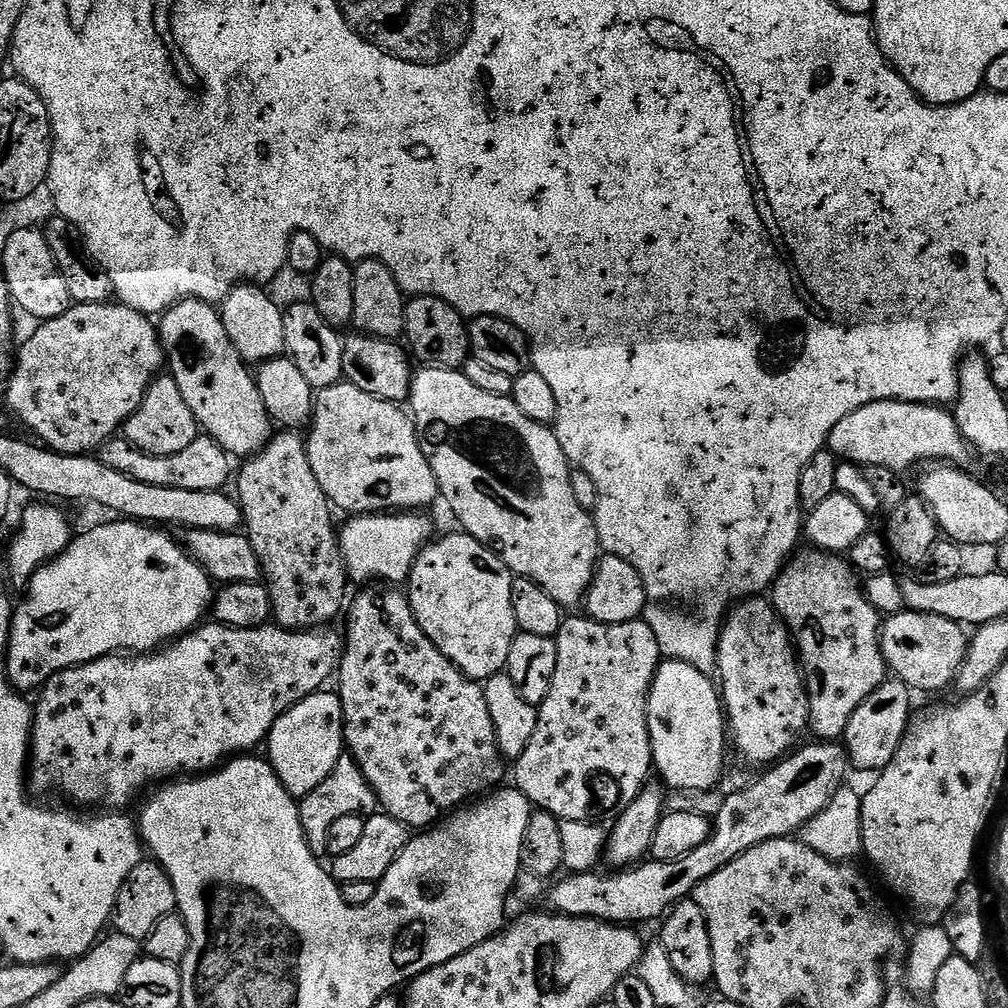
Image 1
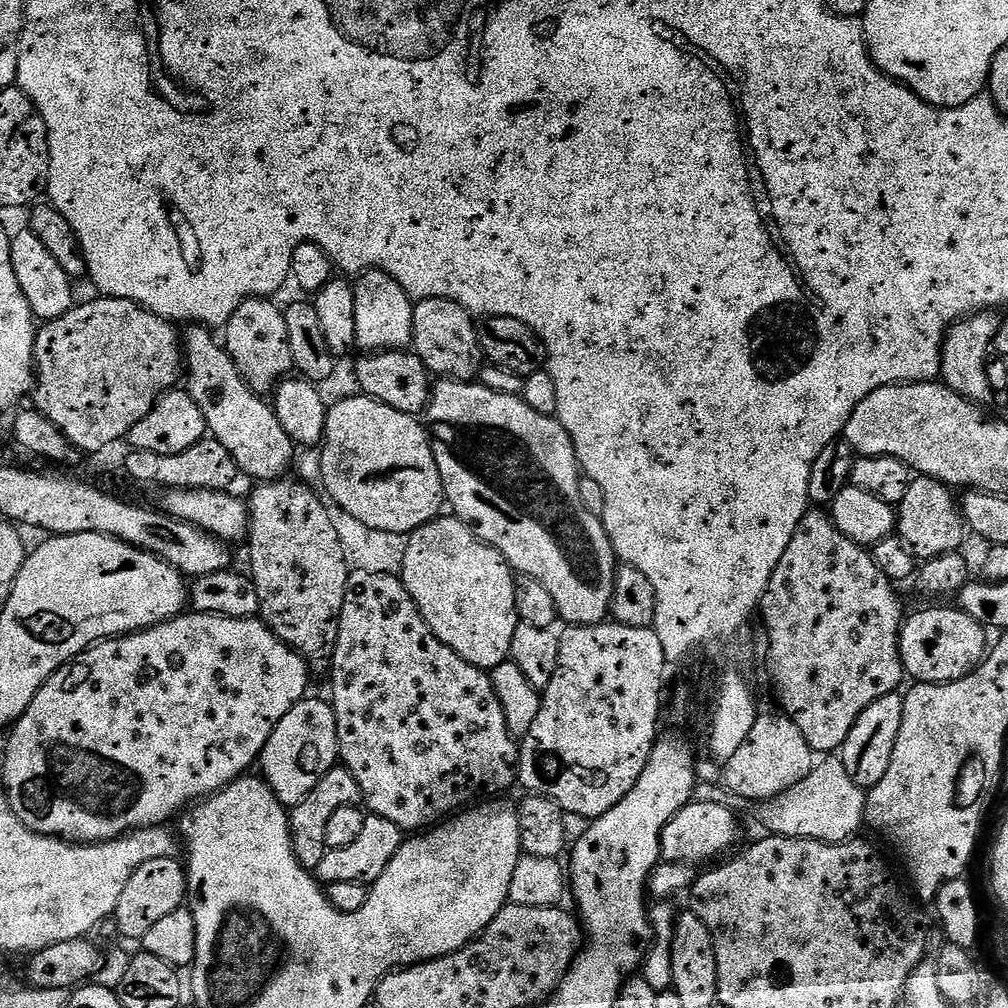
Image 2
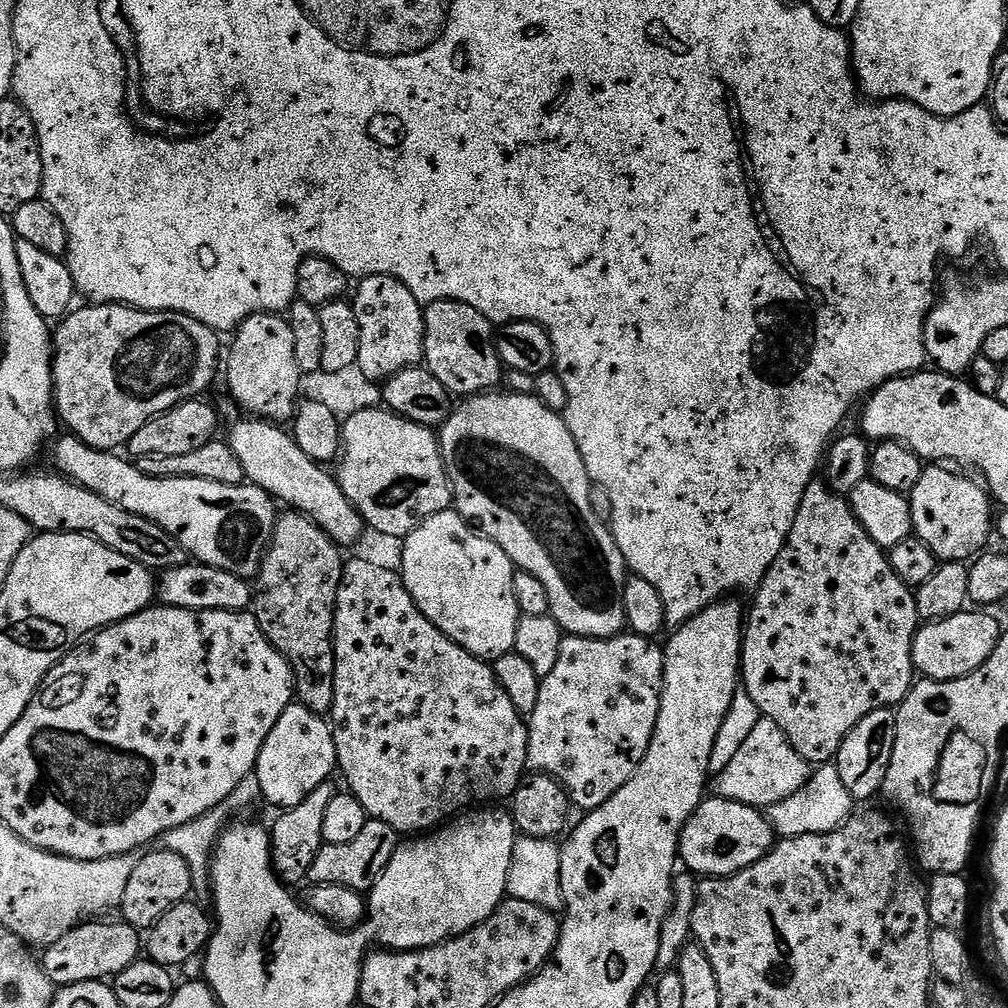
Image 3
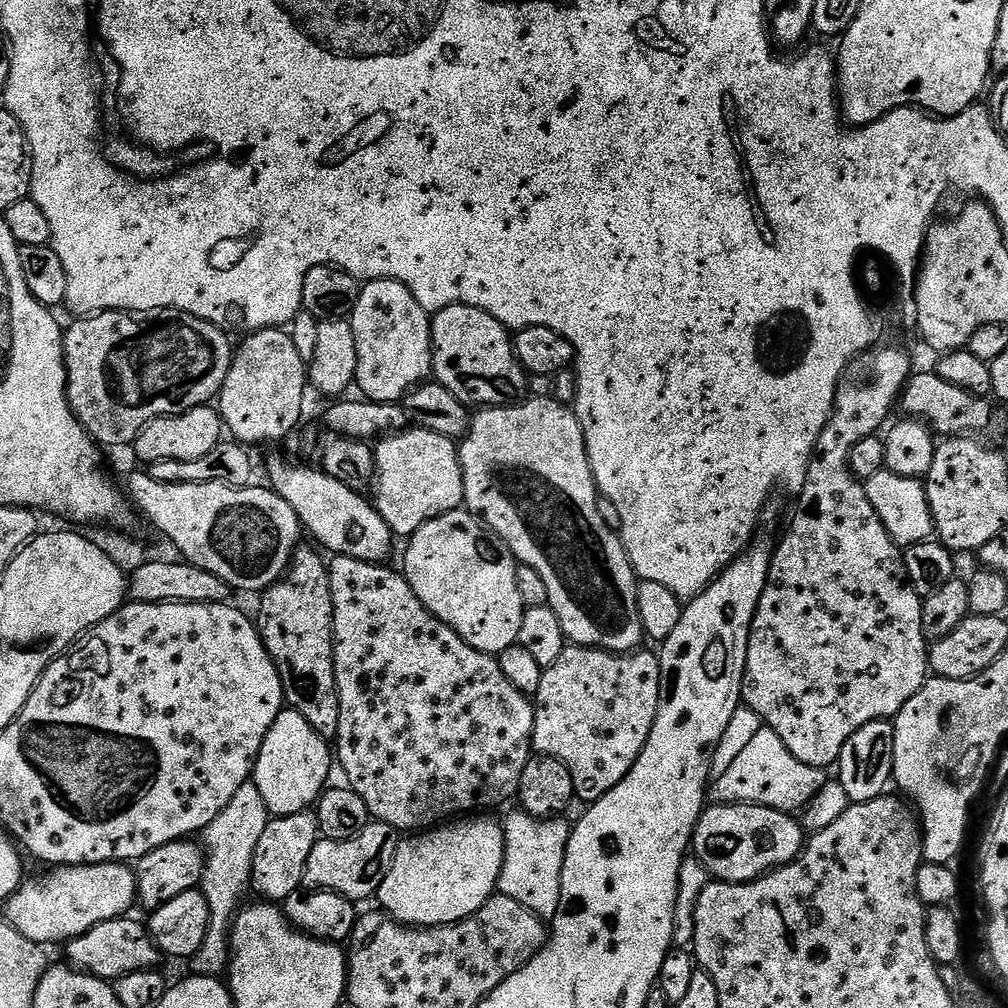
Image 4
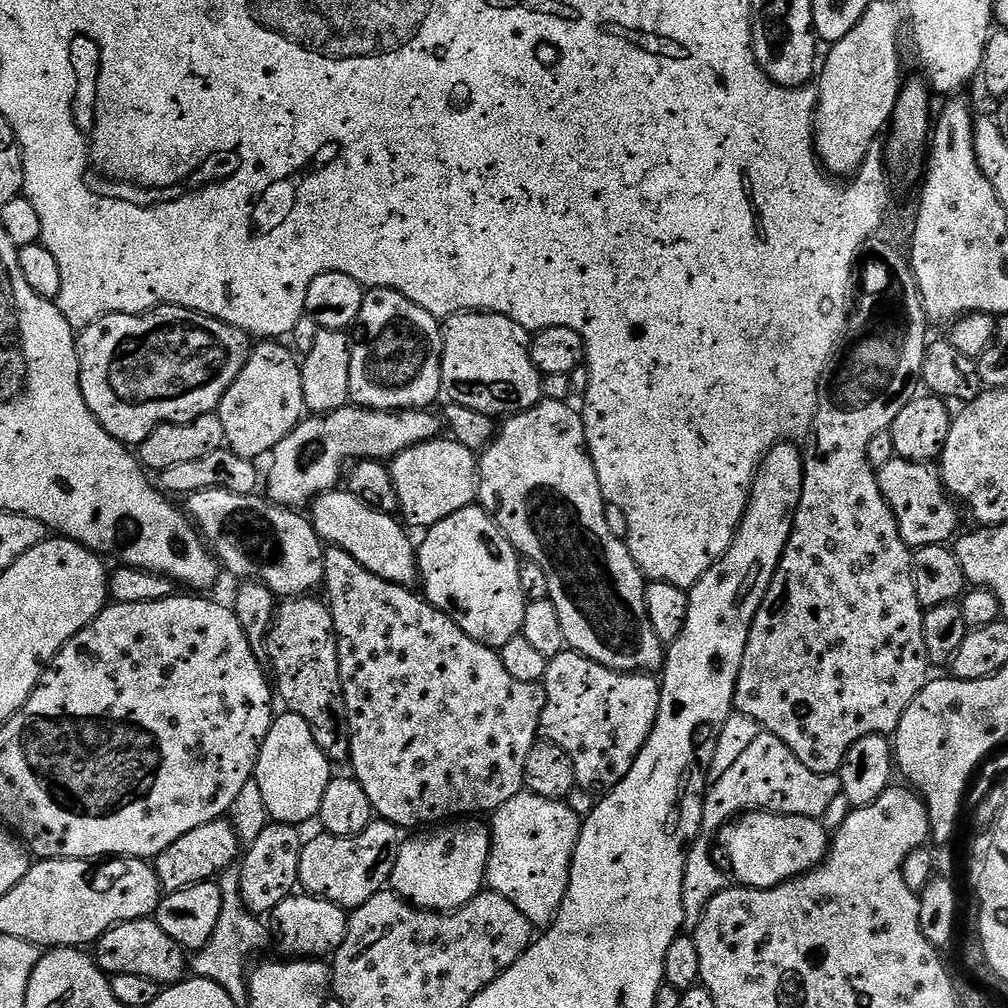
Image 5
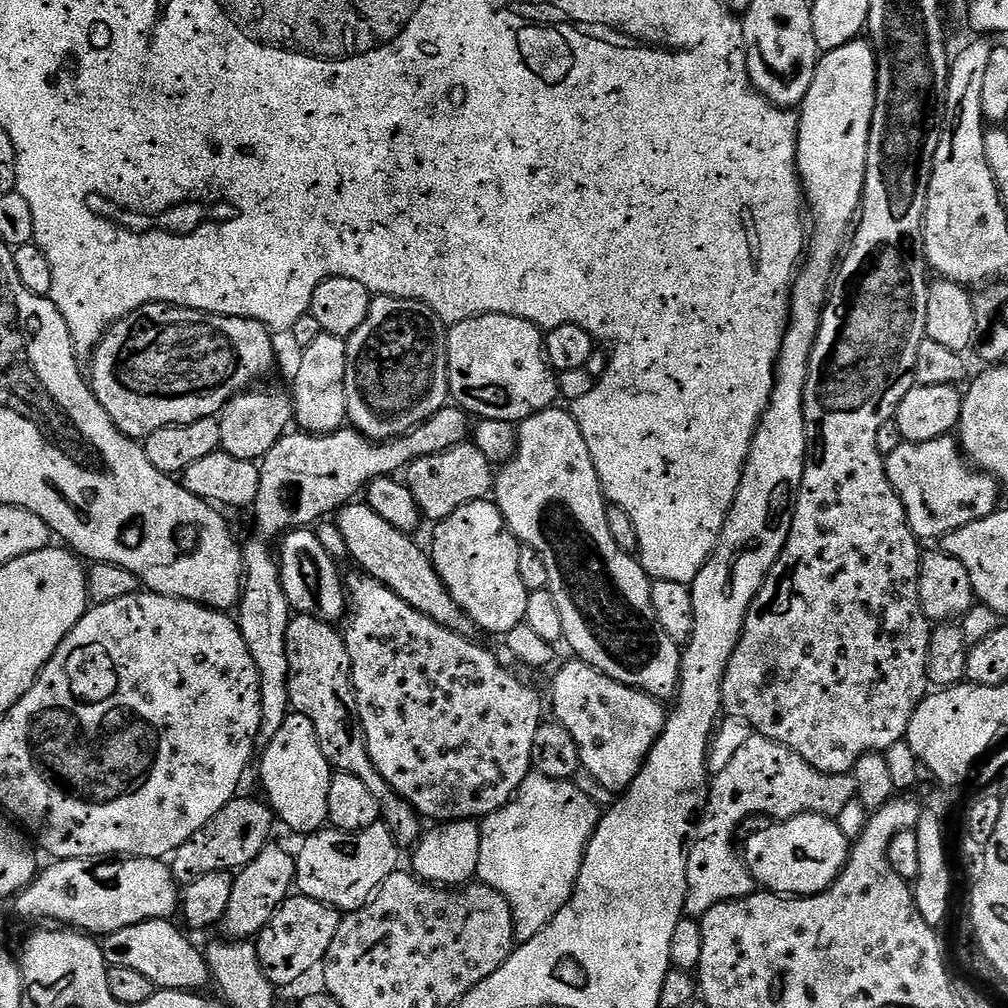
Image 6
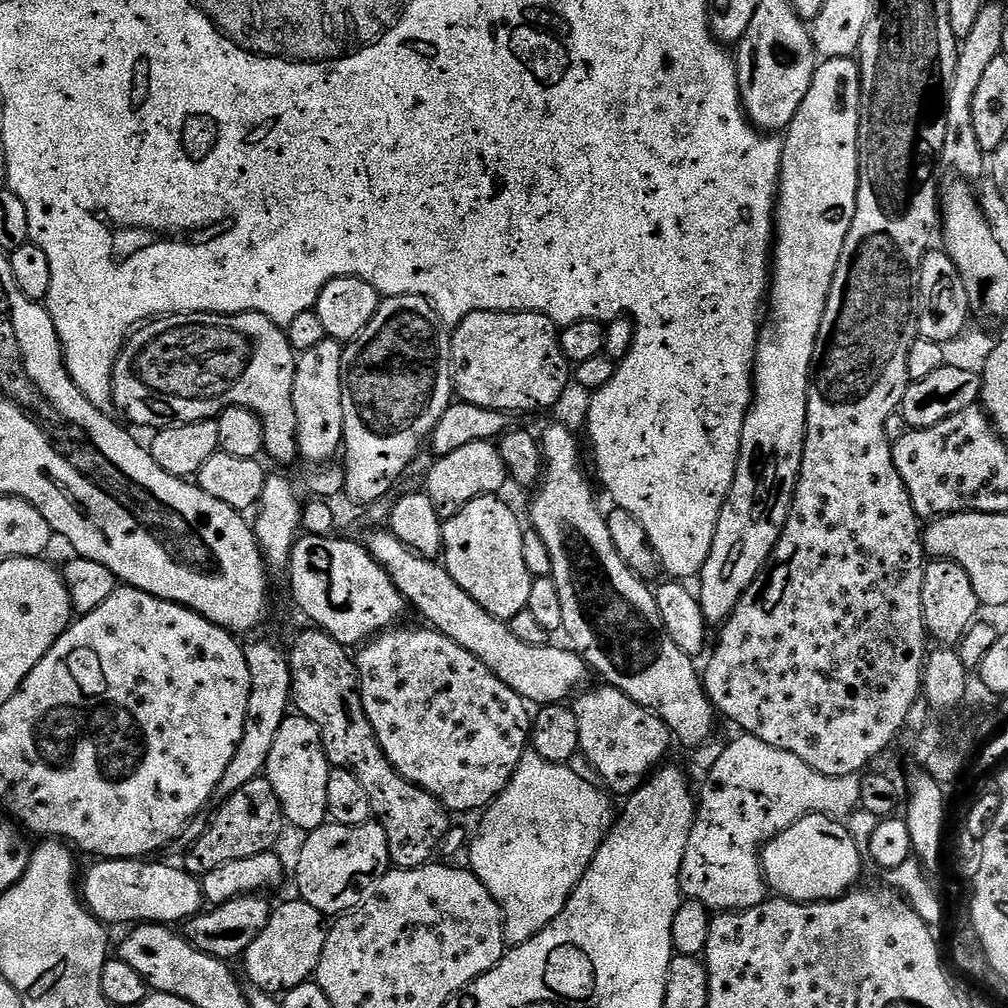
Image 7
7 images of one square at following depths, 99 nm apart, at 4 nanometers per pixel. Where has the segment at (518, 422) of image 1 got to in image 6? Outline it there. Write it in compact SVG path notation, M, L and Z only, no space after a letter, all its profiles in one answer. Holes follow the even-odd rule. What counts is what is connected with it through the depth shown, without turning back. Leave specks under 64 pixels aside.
M553 406L534 414L530 418L519 421L516 438L516 452L507 464L503 465L494 476L494 503L500 508L500 513L508 523L508 528L514 533L517 540L526 546L534 546L538 554L542 554L542 562L546 562L548 575L548 592L554 594L554 602L558 602L558 611L562 614L563 643L573 648L575 655L586 661L590 667L596 668L602 674L614 678L631 688L642 690L646 694L656 697L661 702L668 702L675 697L676 687L680 685L680 657L681 645L675 644L662 630L658 618L654 614L654 602L650 602L652 580L644 572L639 559L631 551L622 549L618 542L614 542L614 534L610 532L607 522L607 508L609 503L604 499L604 491L598 478L598 470L594 470L594 458L590 458L590 446L586 446L586 438L582 438L582 430L578 430L578 422L571 411Z

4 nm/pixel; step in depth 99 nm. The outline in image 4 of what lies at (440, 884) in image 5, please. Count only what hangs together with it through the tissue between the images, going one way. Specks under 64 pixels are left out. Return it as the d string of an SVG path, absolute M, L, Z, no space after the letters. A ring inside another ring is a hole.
M468 814L453 819L443 826L421 830L396 845L394 862L382 878L378 893L379 907L393 920L414 928L440 928L443 924L457 924L470 918L497 891L504 861L504 825L499 819L491 820L488 814Z

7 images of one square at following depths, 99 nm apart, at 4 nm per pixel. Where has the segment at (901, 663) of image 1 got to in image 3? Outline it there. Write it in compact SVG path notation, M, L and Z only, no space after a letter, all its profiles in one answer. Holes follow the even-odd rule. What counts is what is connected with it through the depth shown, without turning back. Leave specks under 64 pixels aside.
M965 610L945 620L933 620L916 629L914 666L921 677L930 680L966 678L994 654L1002 635L1000 624L988 610Z

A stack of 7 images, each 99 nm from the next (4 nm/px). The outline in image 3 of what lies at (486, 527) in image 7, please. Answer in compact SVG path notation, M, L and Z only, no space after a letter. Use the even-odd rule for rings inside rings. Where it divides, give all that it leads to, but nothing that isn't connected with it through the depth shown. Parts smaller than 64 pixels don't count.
M455 510L426 518L409 536L403 537L402 544L404 553L400 556L398 571L404 578L406 590L426 619L434 622L446 638L480 660L495 662L502 654L513 651L514 634L518 634L521 618L518 598L514 598L514 574L518 569L502 546L473 528Z

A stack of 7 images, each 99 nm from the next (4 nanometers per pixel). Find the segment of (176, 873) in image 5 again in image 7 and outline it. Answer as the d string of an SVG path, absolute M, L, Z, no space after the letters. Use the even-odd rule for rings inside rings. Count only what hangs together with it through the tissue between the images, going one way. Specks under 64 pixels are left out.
M257 778L246 782L246 786L242 786L242 790L238 790L234 795L227 797L223 803L220 813L213 818L212 824L210 820L210 827L203 836L193 843L196 845L189 850L188 857L182 861L184 871L190 873L191 876L200 878L206 872L221 868L223 864L238 862L242 858L254 858L263 852L273 851L277 847L275 844L279 842L284 828L286 829L284 810L278 800L278 794L274 794L274 786L270 786L267 778Z

